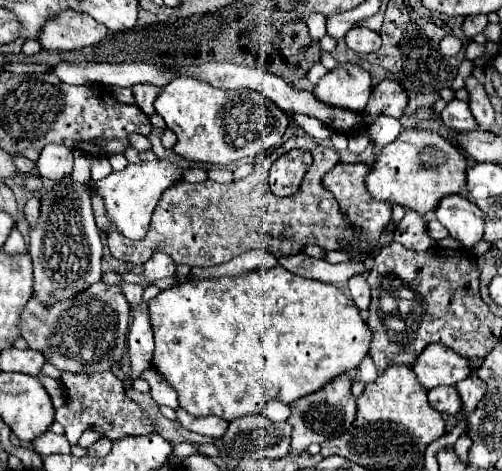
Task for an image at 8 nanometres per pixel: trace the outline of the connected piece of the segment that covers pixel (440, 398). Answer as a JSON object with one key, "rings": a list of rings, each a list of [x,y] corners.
{"rings":[[[432,388],[428,392],[428,402],[432,408],[448,414],[458,414],[460,412],[460,394],[456,388]]]}

